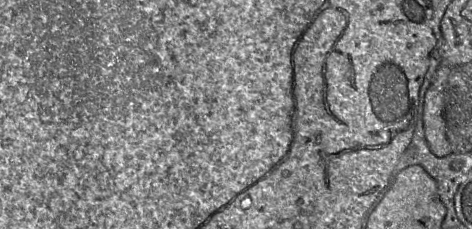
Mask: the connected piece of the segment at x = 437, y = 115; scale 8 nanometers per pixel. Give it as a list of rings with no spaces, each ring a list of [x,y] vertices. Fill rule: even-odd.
[[[440,65],[434,73],[426,91],[423,105],[424,134],[430,151],[437,157],[452,153],[446,137],[444,119],[444,92],[451,68]]]

